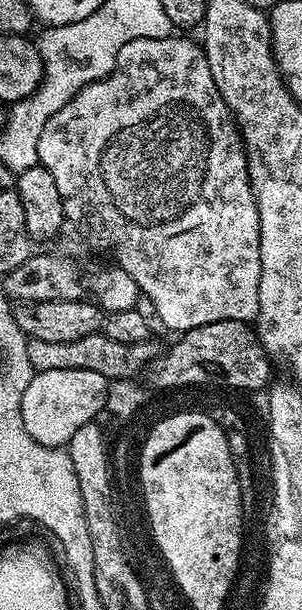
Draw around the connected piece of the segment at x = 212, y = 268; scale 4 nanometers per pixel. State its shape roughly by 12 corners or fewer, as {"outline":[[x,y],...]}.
{"outline":[[134,39],[42,127],[65,222],[168,331],[255,322],[245,142],[203,48]]}

